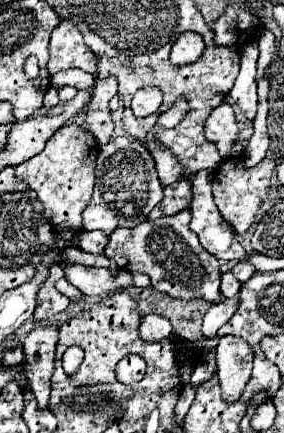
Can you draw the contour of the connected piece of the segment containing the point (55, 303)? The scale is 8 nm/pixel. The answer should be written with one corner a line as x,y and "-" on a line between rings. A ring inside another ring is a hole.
53,266
53,272
49,274
45,286
41,286
39,296
37,296
37,308
35,308
35,318
37,320
45,320
51,318
53,314
63,312
69,306
69,298
63,296
61,292
57,292
55,288
55,280
61,278
61,266

